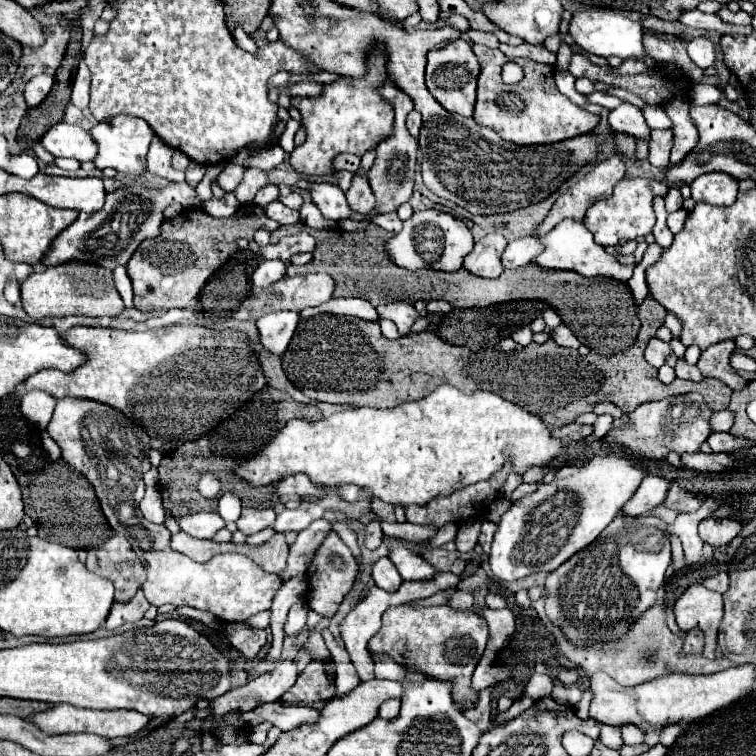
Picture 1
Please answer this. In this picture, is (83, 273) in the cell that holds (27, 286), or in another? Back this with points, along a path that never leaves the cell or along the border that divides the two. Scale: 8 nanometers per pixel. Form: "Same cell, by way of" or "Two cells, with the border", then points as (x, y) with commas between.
Same cell, by way of (56, 287)

